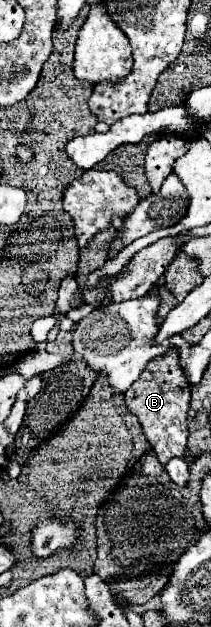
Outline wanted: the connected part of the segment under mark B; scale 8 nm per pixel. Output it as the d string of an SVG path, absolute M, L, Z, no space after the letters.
M168 352L158 360L152 360L140 378L126 390L126 406L140 418L144 434L158 454L160 464L168 464L170 458L182 458L188 438L188 408L190 408L190 384L180 368L176 352Z

